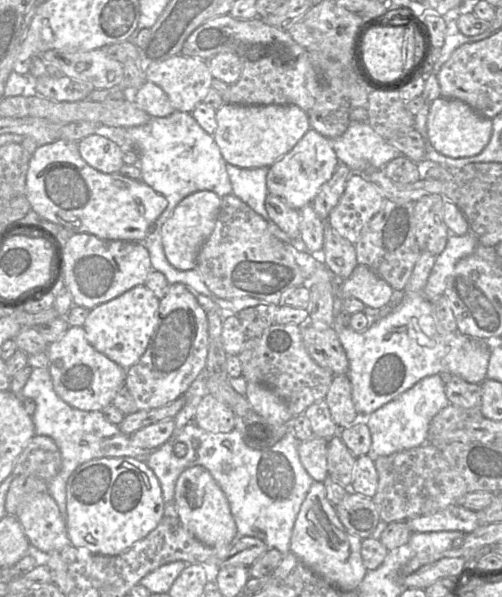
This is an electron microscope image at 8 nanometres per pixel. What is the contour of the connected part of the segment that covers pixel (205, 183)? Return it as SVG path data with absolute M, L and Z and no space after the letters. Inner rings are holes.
M174 111L167 117L151 118L147 124L131 128L99 126L93 134L99 134L114 141L122 149L133 148L139 156L141 181L167 200L167 207L157 219L154 231L144 241L138 241L143 243L148 250L153 270L163 273L170 285L182 283L189 289L210 298L225 313L237 314L245 308L269 304L251 297L219 298L205 285L197 268L181 271L174 268L166 258L161 228L180 201L198 191L211 191L220 198L232 194L226 162L213 136L207 134L190 113Z

